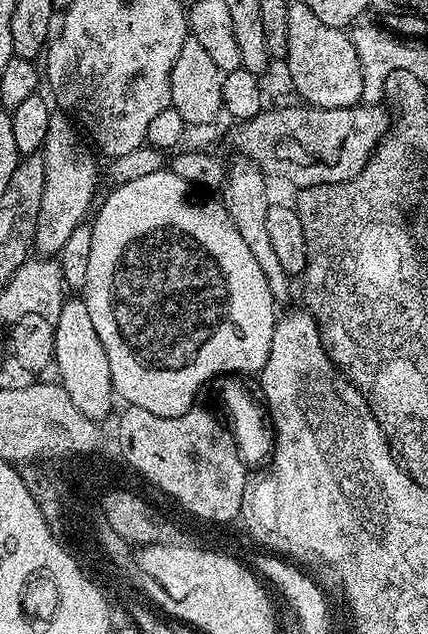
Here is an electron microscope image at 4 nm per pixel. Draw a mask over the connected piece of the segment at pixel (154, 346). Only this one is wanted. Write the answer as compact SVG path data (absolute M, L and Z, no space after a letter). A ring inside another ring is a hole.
M170 169L157 173L149 173L149 177L137 177L137 181L120 183L107 195L103 204L98 204L93 215L91 232L93 233L93 250L89 256L89 273L87 284L81 289L82 298L87 301L89 317L93 320L93 329L97 329L97 337L101 337L101 345L105 345L105 357L109 357L109 373L114 394L124 400L124 404L141 409L149 409L149 413L157 413L157 417L177 417L192 410L195 394L202 383L210 381L214 375L226 376L228 373L243 373L263 370L269 357L269 345L273 345L273 329L277 318L277 304L273 293L269 293L269 281L265 281L265 273L261 273L261 265L245 245L245 237L237 233L233 221L222 202L215 199L194 199L193 188L181 177L177 177Z

